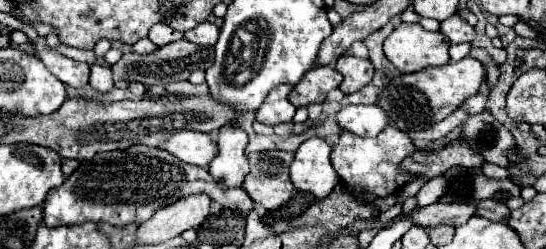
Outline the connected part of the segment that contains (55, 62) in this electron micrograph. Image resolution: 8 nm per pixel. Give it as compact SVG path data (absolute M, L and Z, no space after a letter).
M37 39L35 43L39 59L45 63L45 67L63 83L71 85L71 87L83 87L89 81L89 65L85 63L77 63L73 59L67 59L59 53L55 53L53 49L49 49L43 39Z

